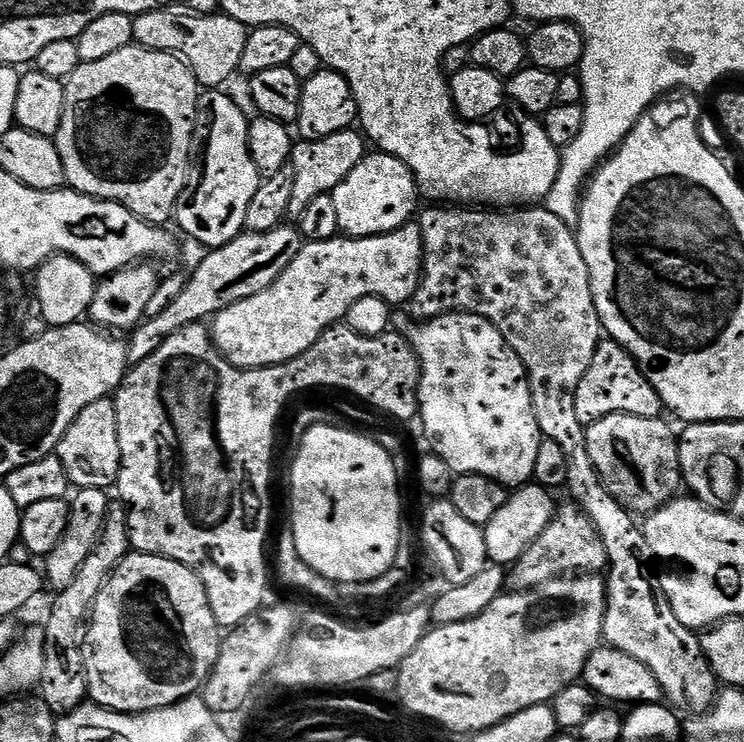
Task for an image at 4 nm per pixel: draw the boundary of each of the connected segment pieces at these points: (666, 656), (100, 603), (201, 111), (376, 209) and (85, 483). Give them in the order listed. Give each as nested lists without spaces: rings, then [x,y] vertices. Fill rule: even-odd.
[[[428,206],[428,209],[423,212],[424,209],[419,213],[418,223],[420,233],[424,235],[424,269],[420,271],[418,290],[414,290],[412,299],[406,305],[407,311],[420,322],[433,320],[435,316],[442,316],[445,312],[478,314],[482,318],[486,318],[486,322],[493,324],[498,330],[498,334],[502,334],[502,338],[506,338],[506,342],[512,347],[514,354],[518,354],[518,358],[522,358],[522,366],[528,371],[528,385],[532,395],[534,414],[540,427],[540,435],[543,439],[556,443],[566,453],[566,478],[568,479],[566,492],[572,495],[569,496],[571,503],[578,505],[588,515],[590,522],[598,530],[602,546],[606,550],[606,558],[608,559],[606,569],[608,605],[604,614],[603,643],[614,650],[622,650],[622,654],[630,654],[630,658],[638,658],[638,662],[642,662],[642,666],[650,669],[650,674],[654,674],[654,678],[658,678],[658,686],[662,686],[664,700],[673,709],[679,710],[681,713],[688,712],[687,714],[707,712],[717,698],[718,681],[706,662],[704,651],[700,646],[700,636],[693,629],[682,626],[682,622],[678,622],[670,602],[660,591],[657,573],[655,571],[652,573],[654,557],[644,537],[643,527],[638,523],[637,517],[633,513],[614,499],[608,487],[602,482],[594,462],[590,462],[586,425],[578,422],[578,413],[574,410],[574,394],[578,394],[578,382],[582,382],[582,374],[586,374],[586,369],[590,366],[590,358],[594,358],[594,350],[600,345],[602,325],[598,310],[594,306],[594,294],[590,286],[590,270],[586,266],[586,258],[582,258],[582,250],[580,244],[576,241],[573,225],[562,222],[562,218],[558,218],[558,214],[550,214],[550,210],[546,206],[521,206],[515,210],[477,210],[472,206]]]
[[[129,551],[128,557],[118,565],[110,574],[106,586],[98,594],[98,598],[92,604],[90,619],[86,624],[86,631],[82,636],[82,651],[84,653],[84,673],[88,679],[88,695],[91,703],[98,704],[102,708],[109,708],[112,712],[135,714],[149,712],[165,708],[171,704],[177,704],[179,700],[195,697],[204,687],[212,668],[218,662],[220,645],[222,643],[222,629],[220,623],[214,618],[214,610],[210,610],[210,598],[206,598],[206,586],[194,570],[182,566],[182,562],[174,562],[165,556],[155,556],[145,552]]]
[[[204,90],[200,93],[200,101],[196,107],[196,134],[194,137],[194,155],[192,162],[188,166],[188,177],[186,178],[186,186],[182,190],[182,194],[176,203],[175,223],[180,223],[180,228],[192,240],[197,240],[200,244],[205,244],[205,249],[211,250],[226,246],[234,237],[241,235],[245,231],[244,223],[246,222],[246,210],[250,207],[250,202],[254,199],[254,194],[258,190],[262,179],[260,171],[254,166],[254,158],[250,158],[250,146],[248,145],[248,126],[249,117],[244,117],[244,112],[227,96],[224,90]]]
[[[379,150],[373,151],[373,153],[373,156],[372,153],[365,155],[364,160],[362,162],[358,162],[358,166],[354,166],[354,170],[350,170],[350,174],[346,174],[346,178],[331,193],[334,198],[334,207],[336,207],[338,213],[338,226],[340,227],[341,233],[348,238],[355,238],[358,236],[381,236],[387,232],[393,232],[394,230],[401,228],[402,225],[409,223],[409,221],[411,221],[418,212],[418,207],[416,208],[416,200],[418,201],[418,189],[416,187],[416,179],[412,177],[410,169],[407,168],[407,166],[398,158],[388,156]]]
[[[109,398],[90,402],[74,422],[70,422],[70,430],[62,434],[60,444],[55,453],[62,462],[62,470],[66,470],[69,485],[76,488],[111,489],[120,477],[120,459],[122,450],[118,446],[118,414],[116,401]]]

